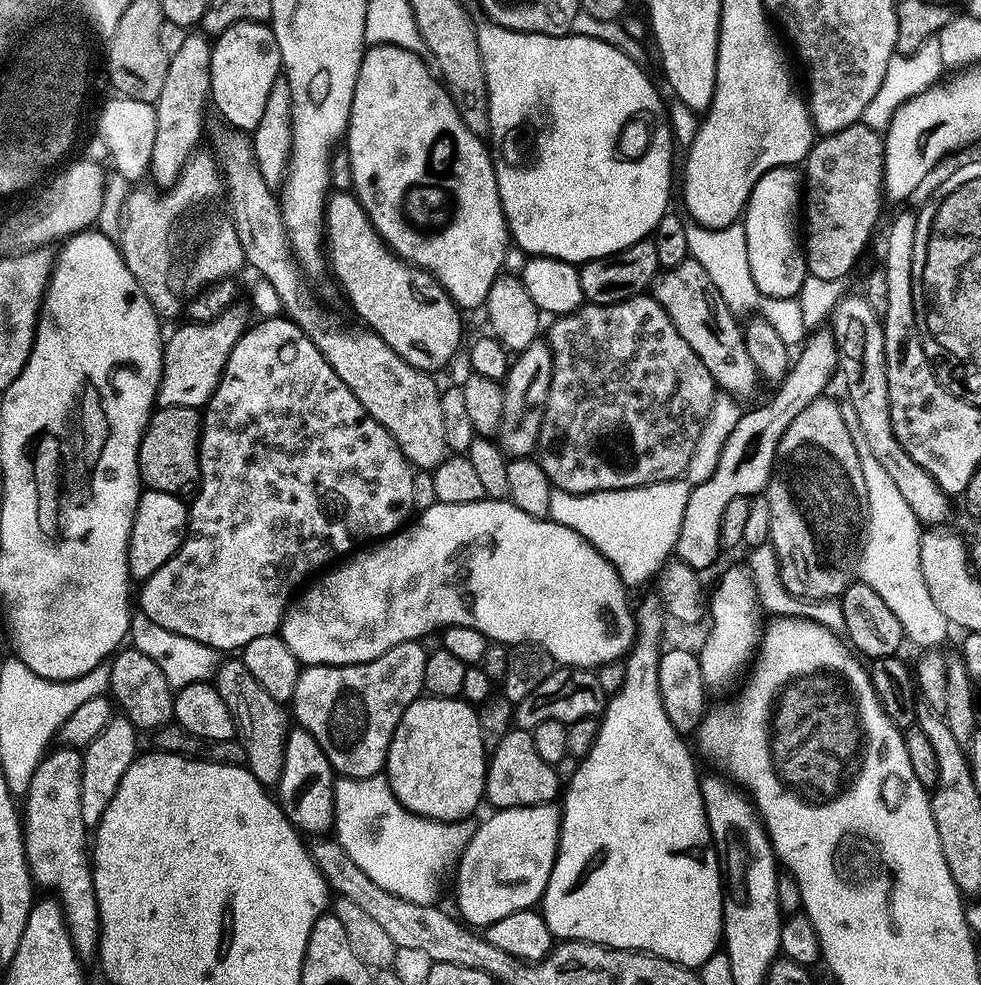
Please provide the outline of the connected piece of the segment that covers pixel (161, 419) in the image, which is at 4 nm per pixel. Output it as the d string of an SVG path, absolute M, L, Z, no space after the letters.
M190 406L157 407L148 419L148 429L140 443L140 482L145 489L153 488L166 494L183 497L200 483L200 429L202 416Z

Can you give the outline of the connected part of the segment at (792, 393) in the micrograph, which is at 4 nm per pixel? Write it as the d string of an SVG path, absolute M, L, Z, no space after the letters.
M824 330L811 336L812 333L799 349L800 357L791 361L787 376L775 389L777 392L772 404L766 405L761 412L745 411L725 442L722 454L712 469L712 476L701 484L692 484L692 492L686 498L686 510L683 511L682 526L674 552L680 562L699 574L706 573L707 568L722 553L720 531L726 505L739 496L759 497L767 489L773 468L777 465L779 443L790 422L794 422L794 418L798 418L798 414L802 414L802 410L806 410L810 402L825 395L829 391L828 383L831 382L832 375L837 375L838 357L831 331Z

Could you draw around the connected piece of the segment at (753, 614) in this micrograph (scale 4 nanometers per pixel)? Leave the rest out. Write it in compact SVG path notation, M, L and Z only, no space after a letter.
M747 567L732 568L720 580L716 593L710 596L710 621L712 633L698 648L700 665L709 685L724 684L731 676L743 673L749 667L762 639L761 601L756 595L756 584Z

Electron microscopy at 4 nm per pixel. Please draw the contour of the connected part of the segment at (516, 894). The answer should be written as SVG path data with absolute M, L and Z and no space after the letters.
M555 803L521 808L501 808L491 813L493 816L481 823L474 838L468 840L464 853L460 856L456 872L456 904L460 907L459 919L465 925L483 930L488 925L514 914L518 910L535 909L541 903L552 867L556 861L556 851L560 849L560 822L562 812Z

